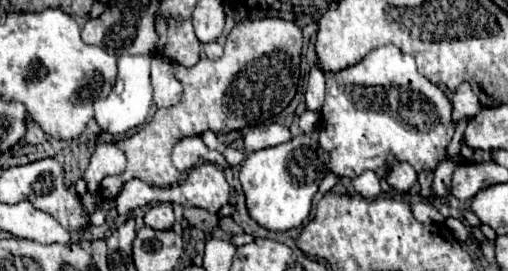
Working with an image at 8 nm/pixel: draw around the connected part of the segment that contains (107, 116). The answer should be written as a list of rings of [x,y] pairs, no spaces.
[[[122,55],[118,59],[118,65],[122,65],[122,71],[116,77],[116,83],[106,99],[96,101],[96,121],[102,127],[102,131],[110,135],[122,135],[130,129],[136,129],[144,125],[148,117],[148,109],[152,105],[152,85],[150,85],[150,59],[140,55]]]

